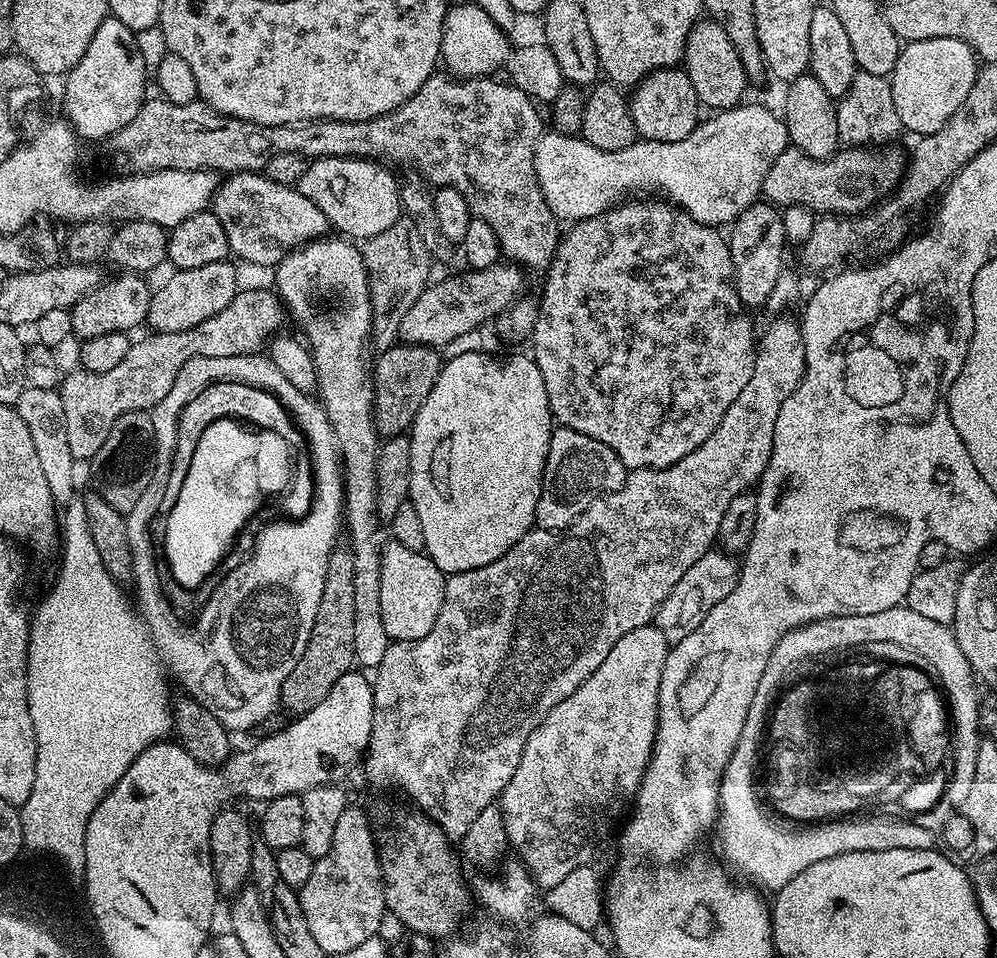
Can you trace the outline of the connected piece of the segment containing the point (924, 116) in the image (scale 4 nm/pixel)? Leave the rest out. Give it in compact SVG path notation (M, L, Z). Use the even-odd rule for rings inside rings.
M926 38L909 40L894 62L890 77L894 94L894 110L898 110L901 129L913 132L913 137L929 136L950 122L950 114L966 102L970 86L978 71L976 51L958 38Z

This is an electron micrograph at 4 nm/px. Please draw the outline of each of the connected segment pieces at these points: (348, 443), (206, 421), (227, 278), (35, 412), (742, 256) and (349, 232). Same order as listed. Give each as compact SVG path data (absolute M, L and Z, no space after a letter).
M329 234L318 240L310 240L306 244L301 244L300 247L292 249L288 255L281 258L279 264L275 265L274 273L276 272L276 285L274 291L280 297L287 315L296 319L296 324L301 328L303 339L306 341L308 350L312 354L314 366L316 367L316 392L318 399L324 406L324 412L330 418L332 429L336 435L336 445L340 448L340 459L342 461L342 471L344 474L344 506L342 511L342 520L346 525L346 532L348 528L348 540L352 553L354 554L354 654L356 655L355 663L364 670L375 670L375 668L382 662L382 654L387 650L390 643L386 630L382 626L382 618L380 617L380 602L378 599L378 585L382 582L382 562L380 561L380 549L382 547L382 539L380 540L380 528L382 532L381 517L376 514L376 463L380 457L380 446L382 437L376 431L376 413L374 405L376 402L376 395L372 389L374 383L374 352L372 345L372 306L370 286L368 285L368 276L366 262L363 261L363 254L361 249L357 247L351 239L341 238L336 234Z
M225 380L220 384L211 384L209 388L202 390L202 394L198 394L198 398L194 398L184 407L182 414L176 420L176 449L172 455L172 469L166 485L168 496L175 494L178 488L182 488L186 470L190 470L190 458L194 457L195 447L198 446L203 431L215 420L240 418L243 412L245 421L253 420L253 422L248 422L255 425L257 429L265 428L271 432L286 428L282 422L286 422L286 418L292 418L291 414L282 406L282 402L278 402L278 398L274 398L274 394L270 394L266 390Z
M223 260L210 262L210 266L194 266L194 270L173 271L173 276L152 293L147 327L152 332L185 332L206 322L206 318L214 318L218 310L230 306L238 291L236 272L230 265L228 260Z
M26 386L14 405L16 412L26 422L26 427L30 429L30 439L34 442L34 451L38 454L42 474L46 477L46 486L50 486L50 494L56 499L57 505L64 506L76 496L76 468L78 461L74 454L70 454L70 442L66 439L66 410L62 410L62 398L57 389L38 389Z
M757 202L742 210L726 232L730 258L734 266L736 293L744 307L749 310L763 309L773 293L774 282L786 266L784 248L786 241L782 230L782 212L775 204Z
M380 162L373 168L360 168L360 176L344 176L344 196L316 196L314 206L326 214L329 225L337 233L356 242L374 238L402 216L400 184L392 172L395 171L391 167Z

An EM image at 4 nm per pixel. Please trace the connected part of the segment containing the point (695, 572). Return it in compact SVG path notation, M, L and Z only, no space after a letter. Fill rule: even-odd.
M723 550L702 554L702 558L698 558L698 562L694 562L694 566L690 566L690 570L678 578L678 586L674 586L674 590L670 590L670 594L658 606L654 627L670 642L686 638L686 634L695 630L702 618L706 618L706 614L710 614L710 610L714 610L714 606L718 606L718 602L730 594L730 590L734 590L739 577L740 564L735 555Z

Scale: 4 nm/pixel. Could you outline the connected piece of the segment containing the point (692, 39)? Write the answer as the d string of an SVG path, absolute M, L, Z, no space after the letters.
M711 18L697 20L690 30L684 47L682 67L690 78L690 86L694 86L694 94L705 109L735 108L745 99L744 87L749 87L750 81L742 70L742 58L738 58L738 50L734 50L726 30L722 30L722 26L718 26L718 22Z

